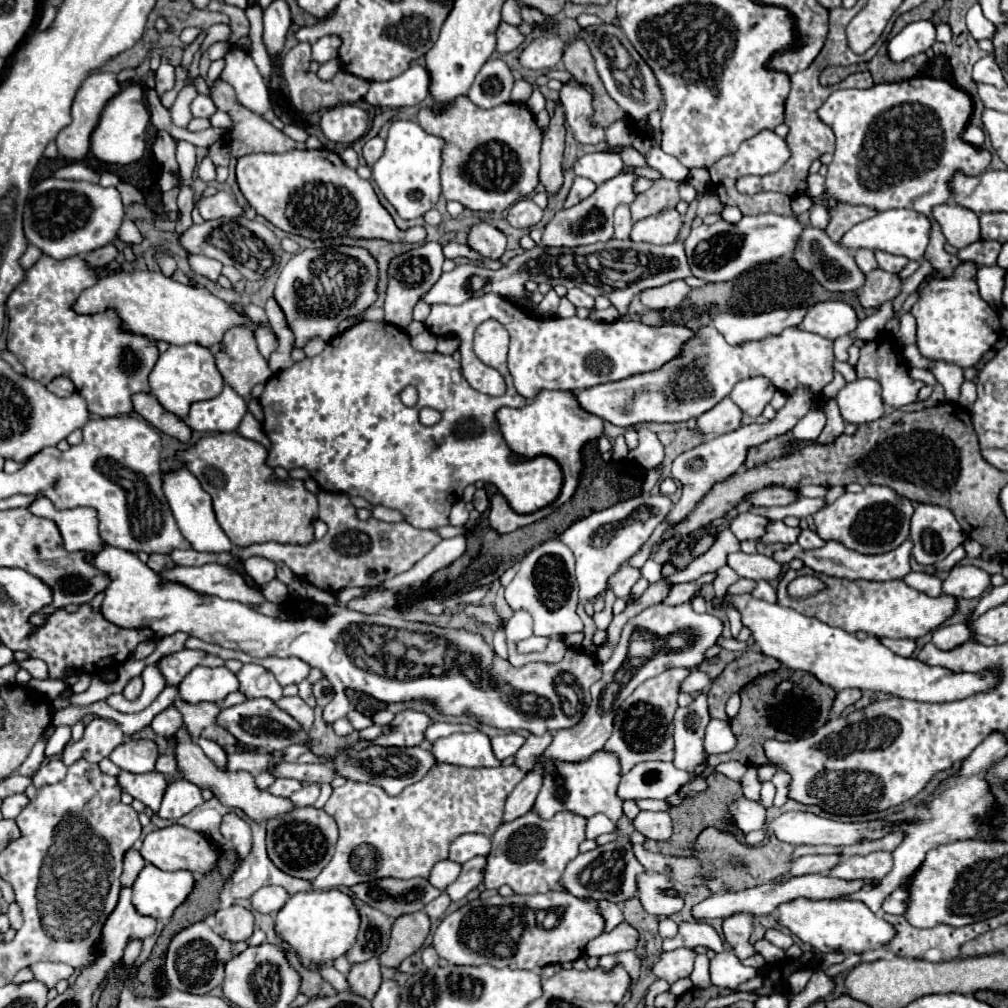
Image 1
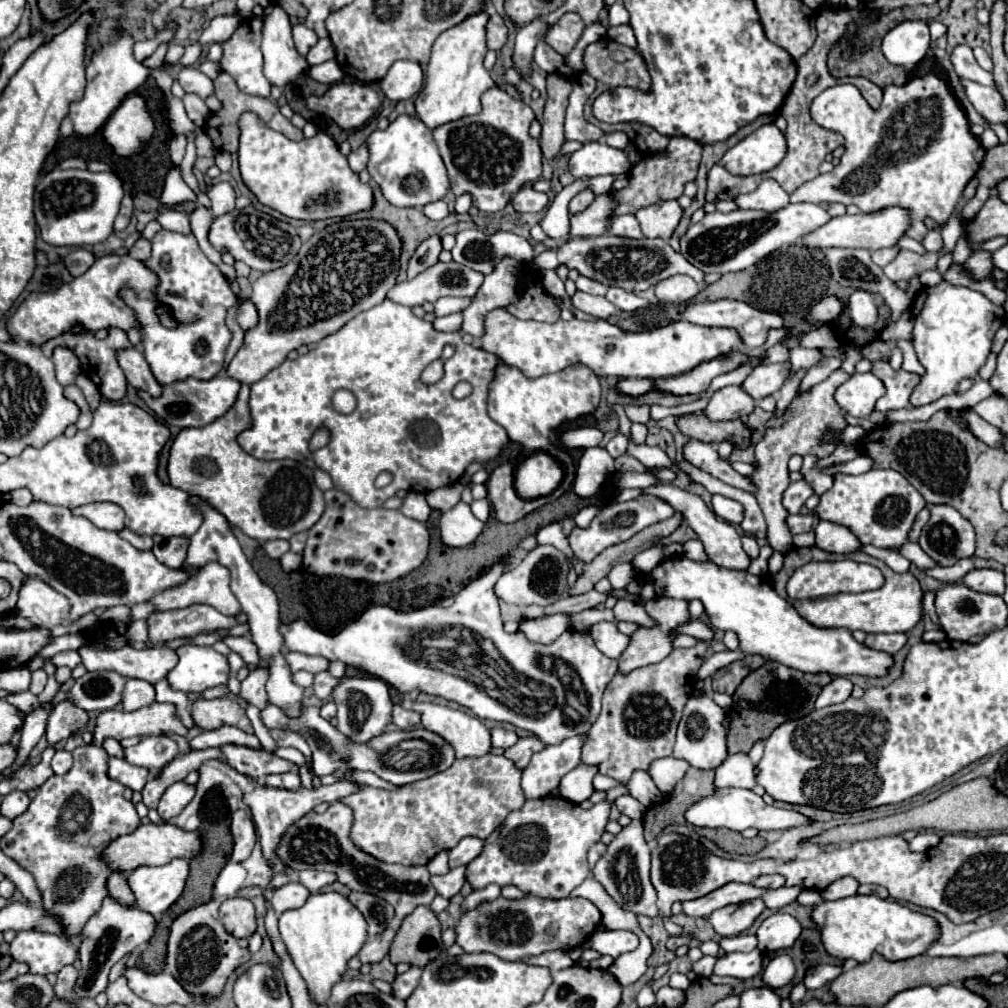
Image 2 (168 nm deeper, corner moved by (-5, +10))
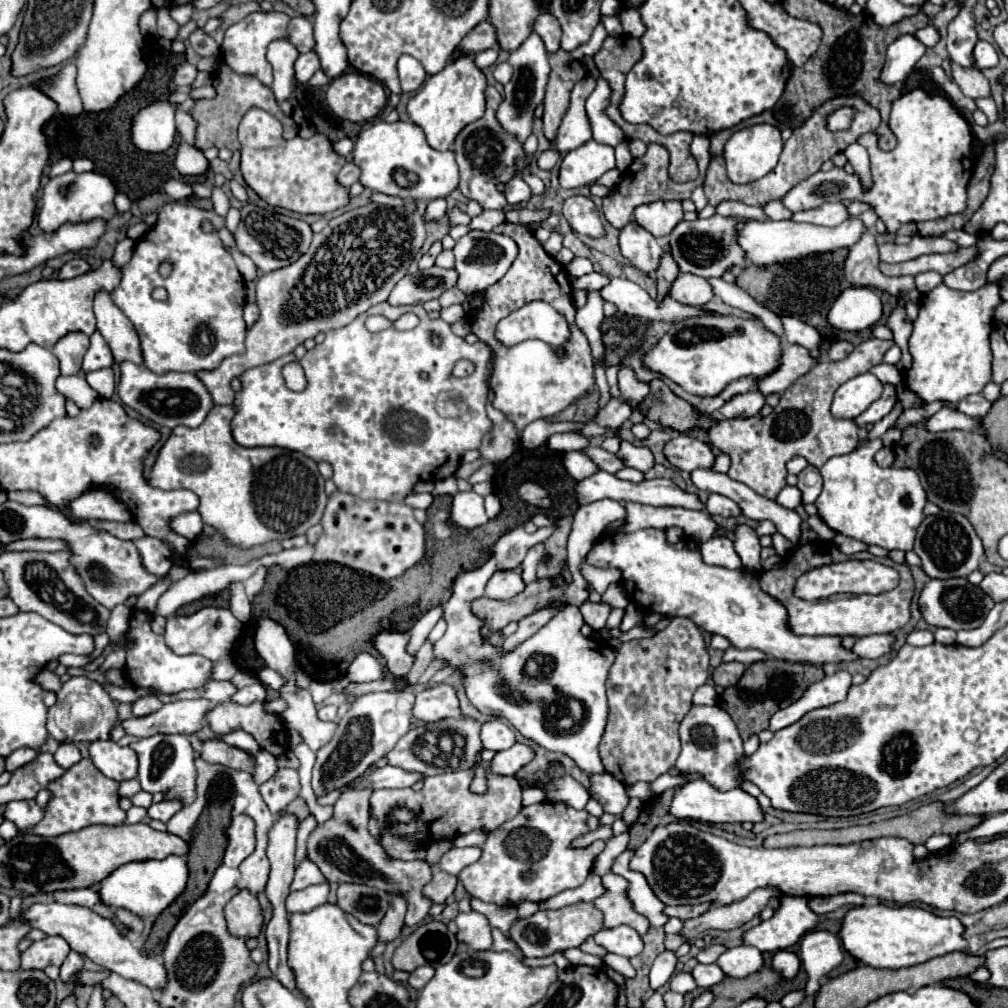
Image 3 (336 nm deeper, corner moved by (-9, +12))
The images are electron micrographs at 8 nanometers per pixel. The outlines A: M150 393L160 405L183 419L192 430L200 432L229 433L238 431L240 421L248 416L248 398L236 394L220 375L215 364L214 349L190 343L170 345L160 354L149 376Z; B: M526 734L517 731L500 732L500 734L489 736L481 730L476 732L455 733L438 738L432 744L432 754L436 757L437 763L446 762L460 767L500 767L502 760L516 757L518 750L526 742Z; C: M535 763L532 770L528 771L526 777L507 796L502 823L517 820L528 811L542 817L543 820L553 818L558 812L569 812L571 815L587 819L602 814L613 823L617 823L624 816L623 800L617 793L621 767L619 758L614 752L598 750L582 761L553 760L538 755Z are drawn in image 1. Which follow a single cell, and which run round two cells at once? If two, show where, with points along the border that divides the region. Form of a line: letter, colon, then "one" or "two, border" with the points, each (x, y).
A: two, border (225, 385), (214, 397), (196, 401), (189, 408), (188, 414), (183, 419)
B: two, border (491, 736), (491, 750), (501, 761)
C: two, border (536, 764), (540, 766), (542, 780), (534, 797), (531, 810)

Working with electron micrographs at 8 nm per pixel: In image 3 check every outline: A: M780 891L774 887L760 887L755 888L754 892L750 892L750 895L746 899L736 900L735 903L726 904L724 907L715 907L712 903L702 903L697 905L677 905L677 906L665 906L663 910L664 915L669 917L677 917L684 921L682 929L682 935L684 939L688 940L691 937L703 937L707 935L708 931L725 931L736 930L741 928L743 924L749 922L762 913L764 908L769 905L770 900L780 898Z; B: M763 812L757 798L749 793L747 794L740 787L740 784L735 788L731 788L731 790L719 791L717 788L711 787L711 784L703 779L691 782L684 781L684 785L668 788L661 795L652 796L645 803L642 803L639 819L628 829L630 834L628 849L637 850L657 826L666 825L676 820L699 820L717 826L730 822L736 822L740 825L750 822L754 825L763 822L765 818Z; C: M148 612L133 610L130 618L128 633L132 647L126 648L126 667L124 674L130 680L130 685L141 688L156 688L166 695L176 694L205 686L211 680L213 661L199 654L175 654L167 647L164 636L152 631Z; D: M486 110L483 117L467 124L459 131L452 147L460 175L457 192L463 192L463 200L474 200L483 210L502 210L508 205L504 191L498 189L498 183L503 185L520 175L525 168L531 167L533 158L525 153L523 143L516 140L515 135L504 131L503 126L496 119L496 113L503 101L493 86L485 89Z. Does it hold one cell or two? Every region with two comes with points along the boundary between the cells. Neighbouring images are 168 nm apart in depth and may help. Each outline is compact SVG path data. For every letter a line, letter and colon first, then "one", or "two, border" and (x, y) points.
A: two, border (712, 907), (698, 915), (684, 921)
B: two, border (681, 786), (674, 792), (668, 806), (670, 813), (676, 819)
C: one
D: one

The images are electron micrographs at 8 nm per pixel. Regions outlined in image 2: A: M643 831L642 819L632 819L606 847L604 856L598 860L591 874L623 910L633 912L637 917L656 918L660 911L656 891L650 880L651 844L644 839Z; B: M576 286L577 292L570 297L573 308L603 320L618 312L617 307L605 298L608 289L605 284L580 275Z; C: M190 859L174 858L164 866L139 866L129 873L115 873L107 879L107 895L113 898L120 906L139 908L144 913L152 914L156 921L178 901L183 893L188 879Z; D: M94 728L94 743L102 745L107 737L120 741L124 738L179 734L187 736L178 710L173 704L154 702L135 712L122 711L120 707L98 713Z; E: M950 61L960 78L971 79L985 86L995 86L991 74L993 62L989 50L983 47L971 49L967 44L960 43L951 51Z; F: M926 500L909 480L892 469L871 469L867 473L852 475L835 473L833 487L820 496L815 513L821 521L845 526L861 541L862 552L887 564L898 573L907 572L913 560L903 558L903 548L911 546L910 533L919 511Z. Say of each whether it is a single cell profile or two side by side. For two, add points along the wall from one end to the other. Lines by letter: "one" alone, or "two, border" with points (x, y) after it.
A: one
B: two, border (577, 290), (591, 293), (604, 296)
C: two, border (128, 873), (126, 884), (135, 900), (136, 906)
D: one
E: two, border (973, 49), (972, 54), (975, 60), (990, 73)
F: two, border (861, 545), (870, 543), (902, 552)

